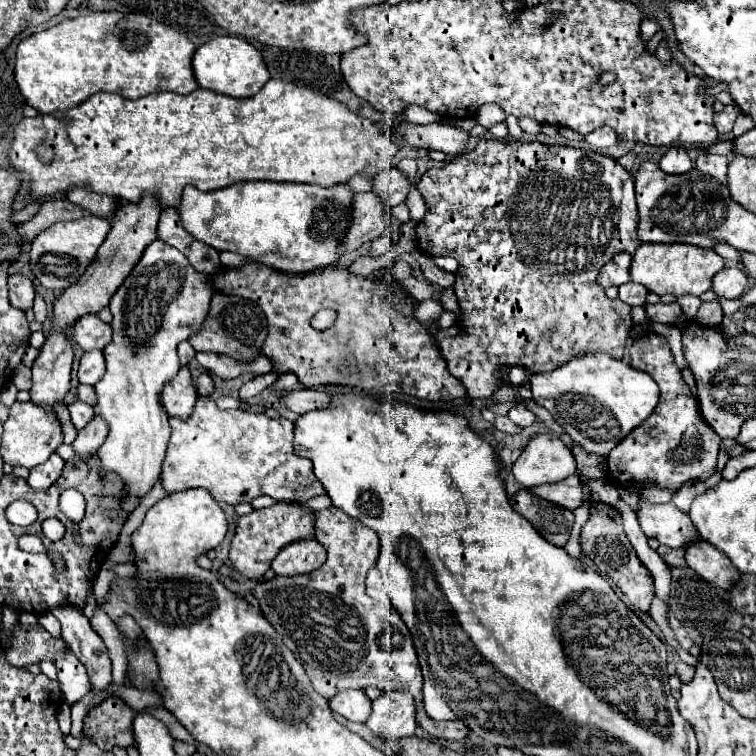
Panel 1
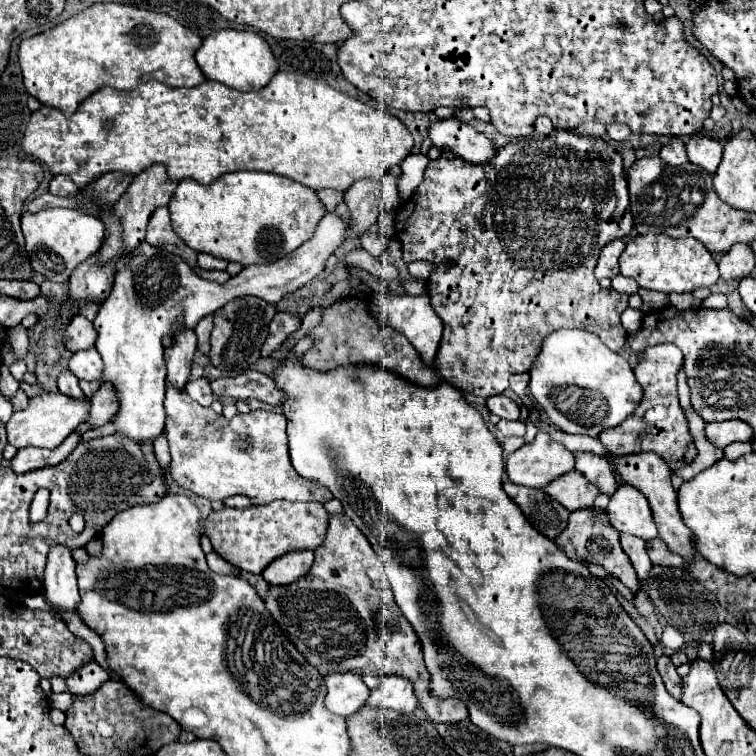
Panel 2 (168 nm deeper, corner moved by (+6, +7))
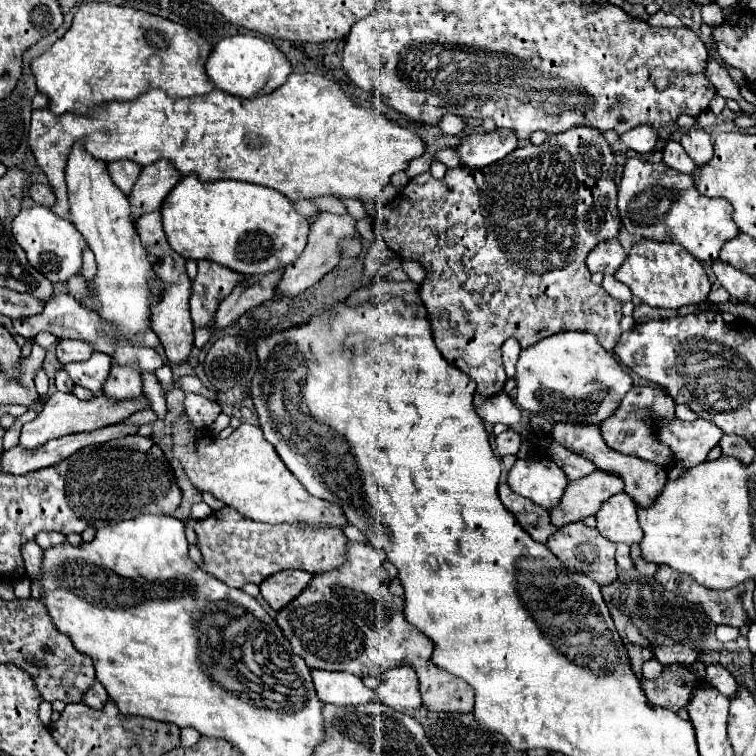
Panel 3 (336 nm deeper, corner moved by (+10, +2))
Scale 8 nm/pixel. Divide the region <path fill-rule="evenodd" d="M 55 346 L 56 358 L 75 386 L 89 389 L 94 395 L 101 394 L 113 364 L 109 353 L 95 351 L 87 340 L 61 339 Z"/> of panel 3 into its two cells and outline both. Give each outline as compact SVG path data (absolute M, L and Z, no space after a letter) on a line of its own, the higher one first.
M61 339L55 346L56 358L62 367L68 363L86 361L95 352L92 343L87 340Z
M95 351L86 361L72 362L62 368L72 378L75 386L89 389L94 395L101 394L105 379L112 368L112 358L109 353Z

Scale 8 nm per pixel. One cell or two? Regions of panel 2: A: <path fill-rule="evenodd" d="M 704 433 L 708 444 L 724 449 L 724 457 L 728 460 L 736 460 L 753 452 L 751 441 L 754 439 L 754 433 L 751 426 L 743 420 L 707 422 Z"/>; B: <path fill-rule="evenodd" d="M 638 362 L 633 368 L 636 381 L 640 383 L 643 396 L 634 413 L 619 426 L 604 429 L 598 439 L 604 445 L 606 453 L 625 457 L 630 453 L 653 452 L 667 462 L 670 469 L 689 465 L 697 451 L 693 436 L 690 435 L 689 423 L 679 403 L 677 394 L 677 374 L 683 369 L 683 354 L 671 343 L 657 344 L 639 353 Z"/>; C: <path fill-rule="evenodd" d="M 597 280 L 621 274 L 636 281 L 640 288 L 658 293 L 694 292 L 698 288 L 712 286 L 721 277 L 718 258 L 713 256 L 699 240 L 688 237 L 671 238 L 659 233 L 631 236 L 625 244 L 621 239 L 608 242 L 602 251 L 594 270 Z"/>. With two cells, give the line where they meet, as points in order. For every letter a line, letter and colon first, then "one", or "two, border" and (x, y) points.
A: two, border (750, 442), (733, 441), (723, 448)
B: one
C: two, border (625, 244), (618, 258), (619, 273)

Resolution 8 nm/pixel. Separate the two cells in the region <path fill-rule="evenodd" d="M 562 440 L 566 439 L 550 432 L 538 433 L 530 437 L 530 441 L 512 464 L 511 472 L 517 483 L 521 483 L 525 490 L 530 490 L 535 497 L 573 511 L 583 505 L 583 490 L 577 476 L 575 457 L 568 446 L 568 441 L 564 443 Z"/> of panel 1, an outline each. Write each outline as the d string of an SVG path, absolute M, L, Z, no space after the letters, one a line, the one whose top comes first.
M550 432L530 437L530 441L511 466L517 483L529 490L577 474L575 457L568 441L564 443L562 440L566 439Z
M577 474L566 477L565 480L540 485L538 488L529 490L535 497L551 501L566 510L573 511L583 505L583 490Z

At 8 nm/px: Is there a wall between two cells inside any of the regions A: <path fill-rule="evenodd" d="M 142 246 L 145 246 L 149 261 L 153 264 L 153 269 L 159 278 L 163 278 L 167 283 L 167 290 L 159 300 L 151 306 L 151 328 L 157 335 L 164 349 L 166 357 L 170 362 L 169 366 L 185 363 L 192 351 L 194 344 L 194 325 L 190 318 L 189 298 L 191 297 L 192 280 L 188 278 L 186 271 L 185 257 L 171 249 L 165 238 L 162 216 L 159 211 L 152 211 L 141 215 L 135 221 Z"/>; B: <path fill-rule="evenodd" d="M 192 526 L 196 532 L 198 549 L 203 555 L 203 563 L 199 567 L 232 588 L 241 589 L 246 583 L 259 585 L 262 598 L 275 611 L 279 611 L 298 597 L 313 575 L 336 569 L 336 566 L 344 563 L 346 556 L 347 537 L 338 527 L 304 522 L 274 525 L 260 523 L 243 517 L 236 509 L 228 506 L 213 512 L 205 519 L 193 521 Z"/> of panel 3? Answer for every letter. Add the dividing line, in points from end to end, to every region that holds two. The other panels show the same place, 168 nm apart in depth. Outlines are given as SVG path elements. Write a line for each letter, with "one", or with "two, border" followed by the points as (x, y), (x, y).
A: one
B: two, border (312, 575), (307, 570), (301, 568), (287, 568), (270, 574), (258, 584)

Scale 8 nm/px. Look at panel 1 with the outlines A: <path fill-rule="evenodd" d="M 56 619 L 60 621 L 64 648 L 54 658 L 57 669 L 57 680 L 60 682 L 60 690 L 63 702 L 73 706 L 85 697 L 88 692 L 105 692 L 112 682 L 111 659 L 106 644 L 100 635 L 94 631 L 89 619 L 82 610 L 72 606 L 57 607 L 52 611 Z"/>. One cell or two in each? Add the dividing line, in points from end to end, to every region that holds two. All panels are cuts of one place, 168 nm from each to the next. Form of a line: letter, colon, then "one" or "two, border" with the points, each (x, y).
A: two, border (65, 644), (83, 664), (88, 677), (90, 691)

